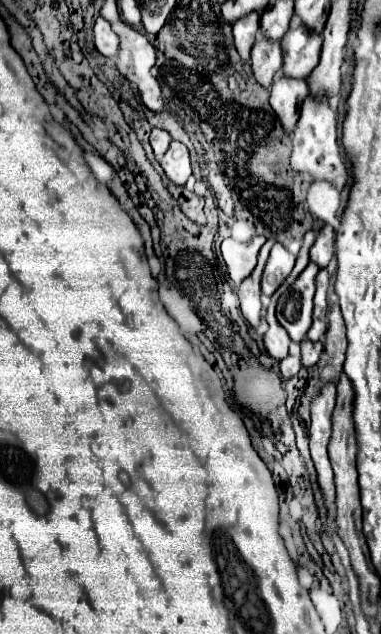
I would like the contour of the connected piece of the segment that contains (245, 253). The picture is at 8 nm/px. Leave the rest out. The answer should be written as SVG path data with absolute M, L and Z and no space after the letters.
M253 237L247 243L237 243L233 239L225 239L221 243L221 253L223 253L223 261L227 267L229 277L233 279L235 285L239 285L245 277L251 275L251 271L257 265L257 255L259 249L263 247L267 239L263 237Z

